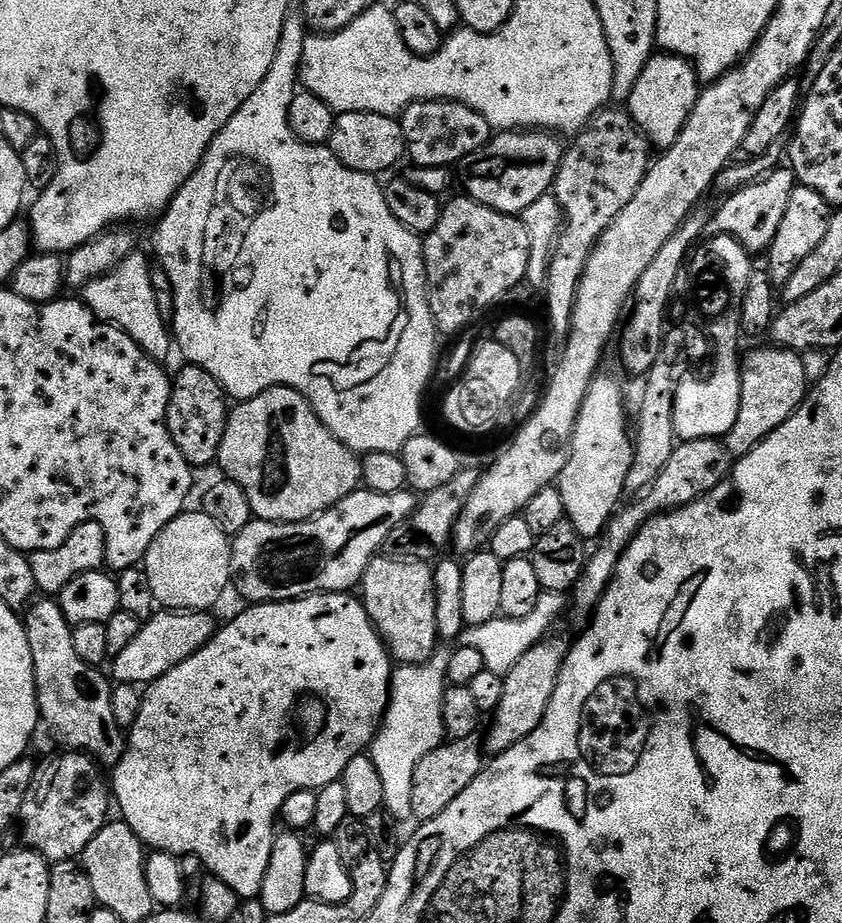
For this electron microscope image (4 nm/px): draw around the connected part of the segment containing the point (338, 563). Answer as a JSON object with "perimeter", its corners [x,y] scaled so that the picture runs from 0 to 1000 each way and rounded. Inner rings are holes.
{"perimeter":[[[436,531],[416,534],[395,550],[388,550],[369,563],[331,568],[319,563],[300,562],[274,586],[276,633],[299,654],[325,654],[329,650],[357,650],[378,641],[413,641],[432,627],[435,613],[455,595],[458,583],[473,566],[494,551],[495,538],[481,531],[468,535],[449,535]]]}

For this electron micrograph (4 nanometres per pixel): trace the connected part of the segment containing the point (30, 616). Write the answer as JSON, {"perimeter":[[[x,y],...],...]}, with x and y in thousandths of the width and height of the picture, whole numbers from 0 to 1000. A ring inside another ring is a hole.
{"perimeter":[[[44,649],[33,655],[26,671],[40,717],[43,759],[51,788],[57,788],[72,811],[97,815],[119,830],[138,829],[147,819],[150,793],[135,778],[134,742],[129,733],[125,729],[124,733],[118,723],[93,713],[88,705],[87,677],[81,675],[65,649]]]}

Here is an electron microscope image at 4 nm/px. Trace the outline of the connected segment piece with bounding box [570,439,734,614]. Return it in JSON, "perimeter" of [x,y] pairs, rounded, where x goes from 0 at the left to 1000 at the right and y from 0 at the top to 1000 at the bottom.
{"perimeter":[[[854,476],[817,477],[814,481],[812,478],[804,480],[800,492],[796,492],[796,501],[786,509],[786,514],[781,514],[781,518],[764,541],[759,544],[751,544],[747,550],[741,548],[733,554],[711,582],[713,595],[704,602],[702,599],[695,606],[694,622],[677,642],[678,649],[684,649],[685,661],[703,665],[711,659],[713,649],[717,647],[722,632],[732,621],[736,601],[742,598],[748,586],[758,579],[758,574],[776,557],[783,556],[785,553],[809,550],[821,546],[829,538],[847,533],[857,521],[866,519],[871,506],[872,495],[865,491],[863,485]]]}

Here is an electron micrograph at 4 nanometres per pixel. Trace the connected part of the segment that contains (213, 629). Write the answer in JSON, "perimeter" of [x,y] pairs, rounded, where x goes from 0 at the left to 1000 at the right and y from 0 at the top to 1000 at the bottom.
{"perimeter":[[[190,661],[167,675],[164,691],[150,700],[150,704],[137,707],[132,716],[131,732],[138,741],[175,743],[188,735],[204,730],[209,723],[222,720],[223,714],[252,694],[259,684],[259,676],[251,672],[246,662],[211,663]]]}

